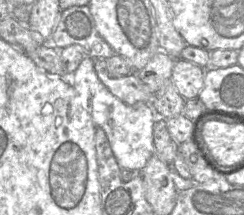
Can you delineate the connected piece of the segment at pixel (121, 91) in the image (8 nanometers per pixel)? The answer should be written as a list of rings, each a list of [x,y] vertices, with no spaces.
[[[103,58],[94,59],[94,68],[100,81],[118,99],[126,104],[133,105],[137,102],[150,103],[152,92],[133,72],[123,77],[113,77],[107,70],[106,61]]]

